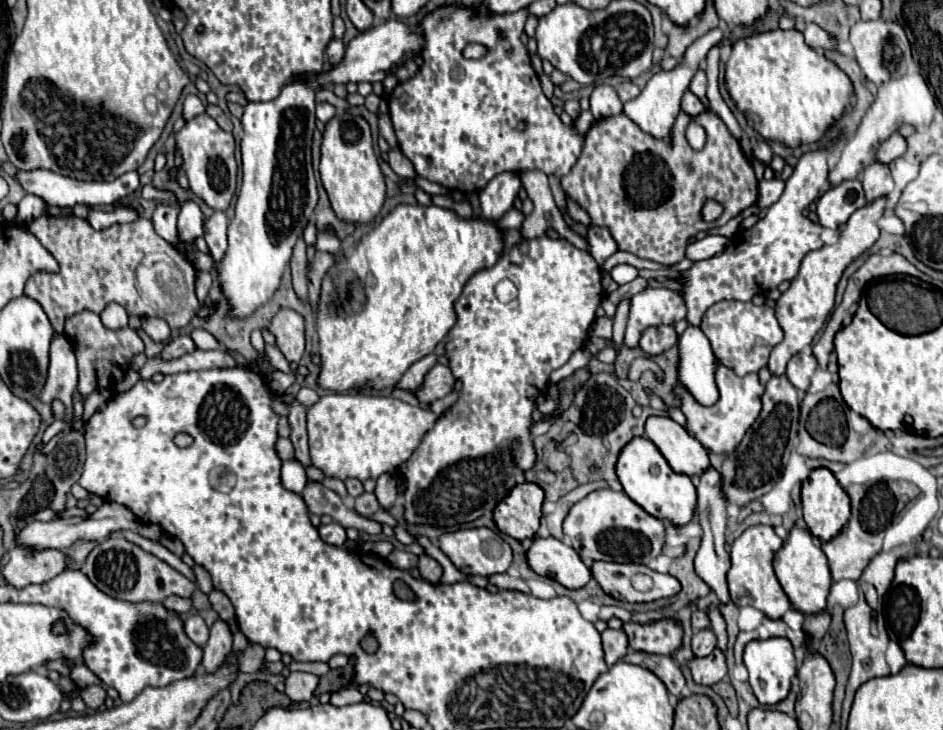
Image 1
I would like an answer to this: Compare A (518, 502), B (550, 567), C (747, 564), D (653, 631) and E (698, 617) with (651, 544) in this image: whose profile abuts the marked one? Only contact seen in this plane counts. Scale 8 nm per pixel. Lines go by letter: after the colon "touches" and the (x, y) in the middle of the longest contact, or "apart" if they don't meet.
A: apart
B: touches (576, 552)
C: apart
D: apart
E: apart

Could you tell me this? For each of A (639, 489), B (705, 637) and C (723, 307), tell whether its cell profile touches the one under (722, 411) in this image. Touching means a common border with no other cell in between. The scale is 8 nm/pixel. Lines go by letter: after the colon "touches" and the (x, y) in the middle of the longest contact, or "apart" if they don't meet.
A: apart
B: apart
C: touches (735, 372)

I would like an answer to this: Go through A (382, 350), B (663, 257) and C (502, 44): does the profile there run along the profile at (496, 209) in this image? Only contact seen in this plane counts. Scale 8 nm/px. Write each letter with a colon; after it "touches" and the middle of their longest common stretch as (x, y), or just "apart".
A: touches (485, 218)
B: apart
C: touches (497, 175)

